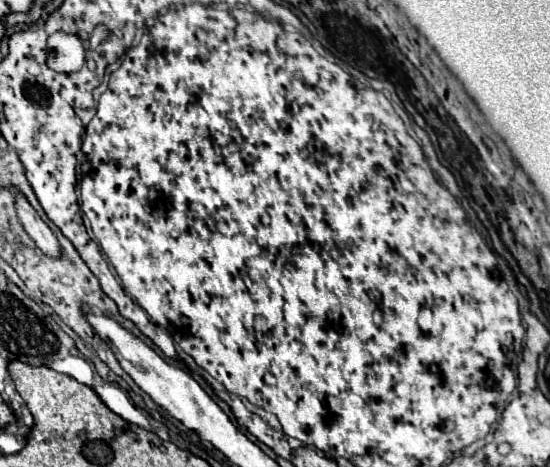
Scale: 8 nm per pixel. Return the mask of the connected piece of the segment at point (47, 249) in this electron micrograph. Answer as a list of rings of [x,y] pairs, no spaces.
[[[18,199],[16,201],[16,211],[18,211],[18,219],[24,225],[26,233],[32,237],[32,241],[42,249],[44,255],[52,257],[52,259],[60,259],[62,257],[62,247],[56,239],[56,235],[52,233],[52,229],[40,219],[40,215],[32,209],[32,205],[26,199]]]

